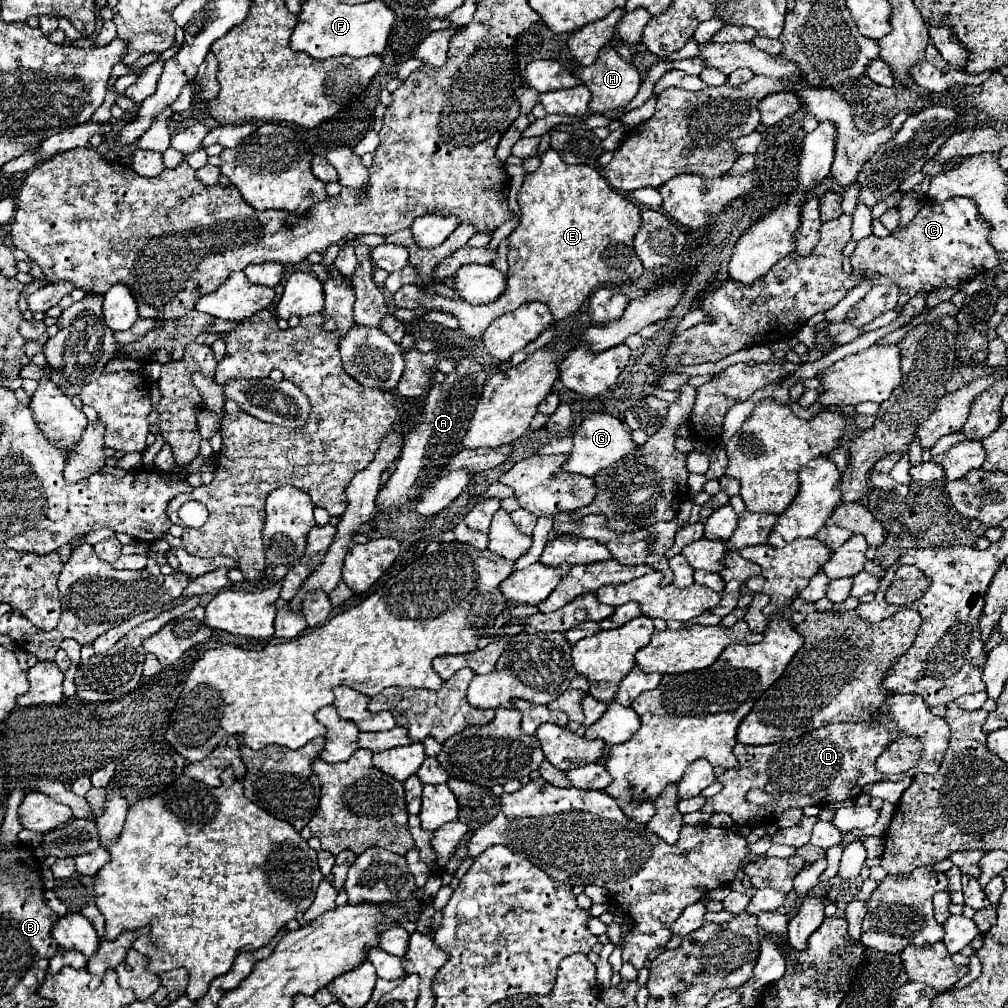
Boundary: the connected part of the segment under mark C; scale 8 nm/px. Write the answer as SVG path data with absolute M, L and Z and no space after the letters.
M951 197L943 203L927 199L921 207L921 211L915 215L913 221L909 221L905 227L897 227L889 237L875 237L869 235L857 243L855 253L851 255L851 265L857 273L869 273L877 271L883 275L889 275L895 279L895 283L905 289L911 297L919 291L931 293L939 287L959 287L963 277L981 273L985 269L993 269L999 265L995 249L989 245L987 235L989 235L991 225L981 217L975 201L969 197Z

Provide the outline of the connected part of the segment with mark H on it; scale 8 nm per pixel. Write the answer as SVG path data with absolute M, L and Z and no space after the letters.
M605 45L599 51L599 57L593 65L589 67L579 67L575 69L575 77L585 83L585 87L591 91L591 103L589 109L593 113L605 113L607 109L617 109L627 105L639 91L641 85L641 75L633 63L627 63L611 45Z

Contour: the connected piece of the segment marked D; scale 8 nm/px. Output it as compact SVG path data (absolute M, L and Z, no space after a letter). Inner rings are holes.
M889 695L881 705L879 715L871 721L831 723L827 727L811 731L811 735L805 733L803 737L795 737L791 741L779 741L759 747L737 743L735 751L739 763L737 767L717 777L717 781L723 785L723 791L709 797L707 805L711 805L715 813L731 815L737 825L757 827L775 823L779 815L789 807L823 807L825 803L857 797L863 793L865 785L883 779L883 775L875 769L875 759L899 737L917 737L923 745L923 755L919 757L917 765L899 777L939 771L949 743L949 729L945 719L935 717L919 695ZM749 789L763 789L779 797L779 807L751 807L751 803L745 799L745 793Z

